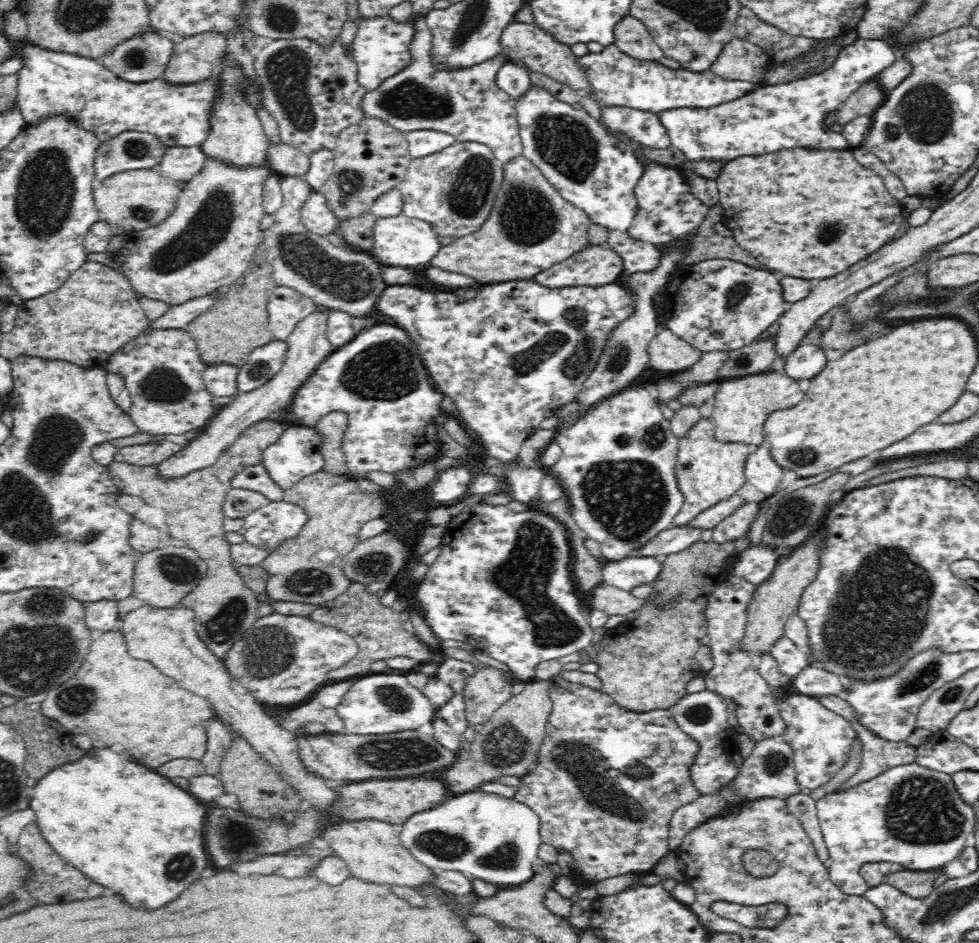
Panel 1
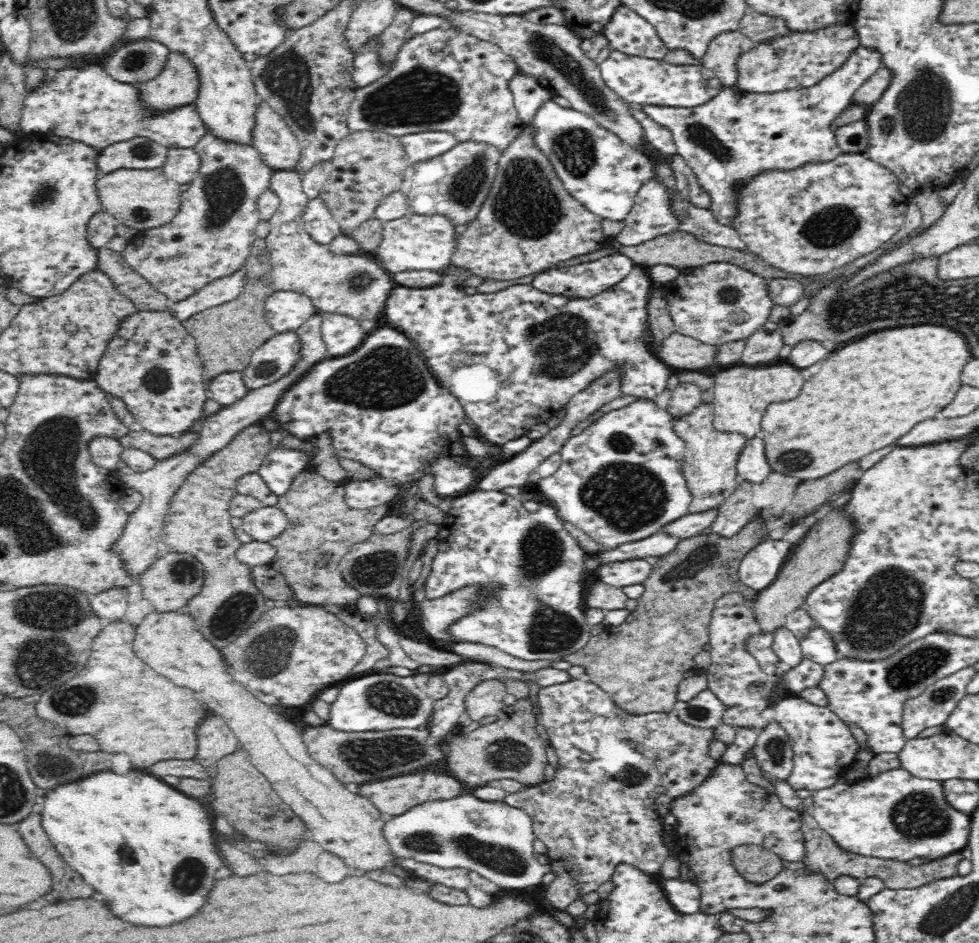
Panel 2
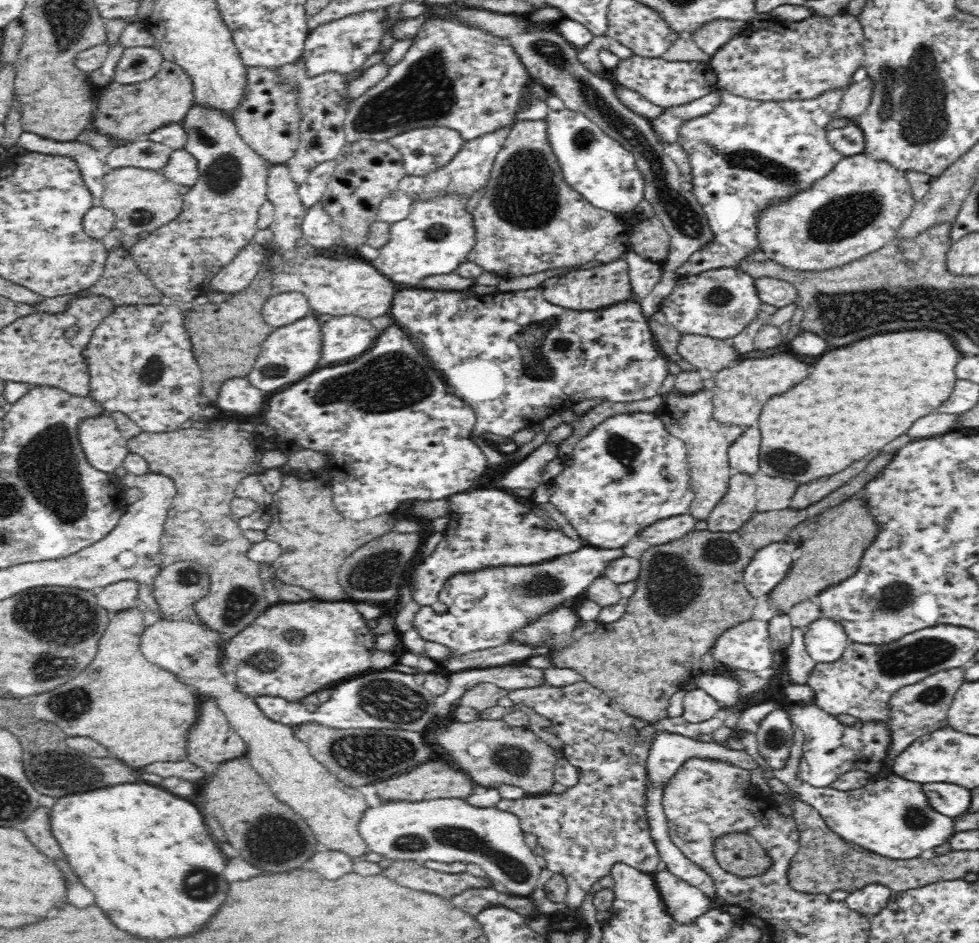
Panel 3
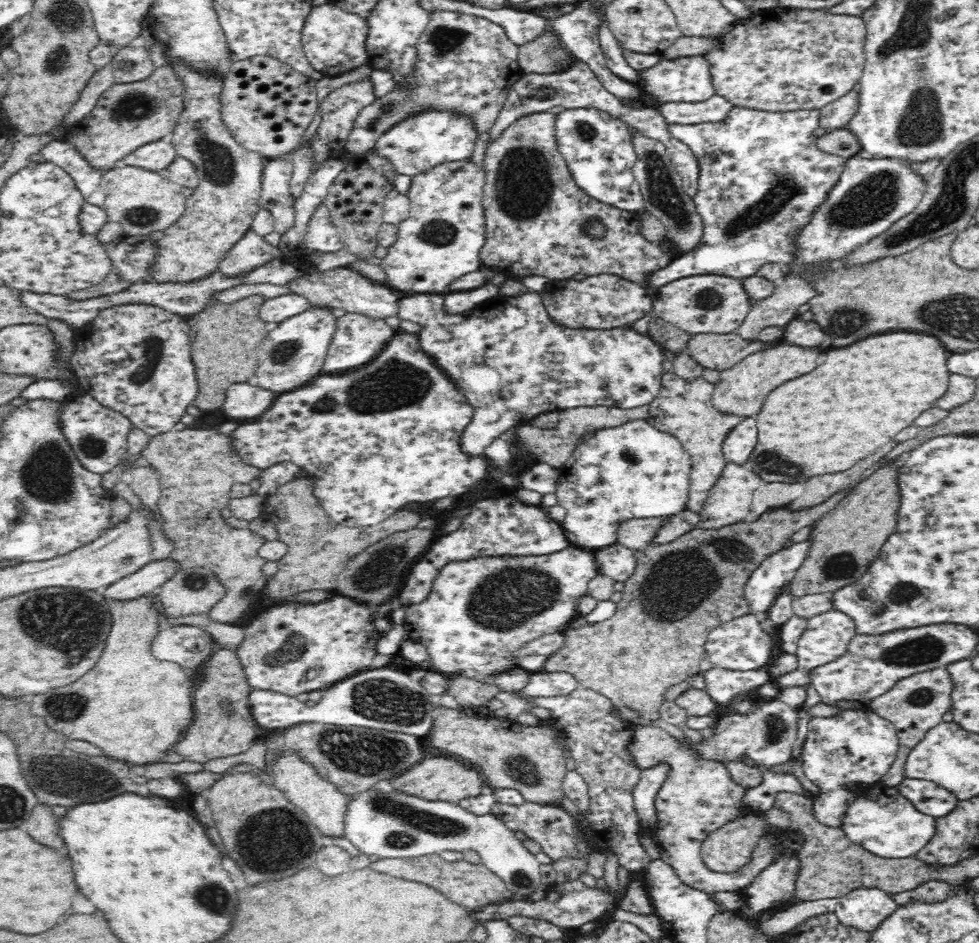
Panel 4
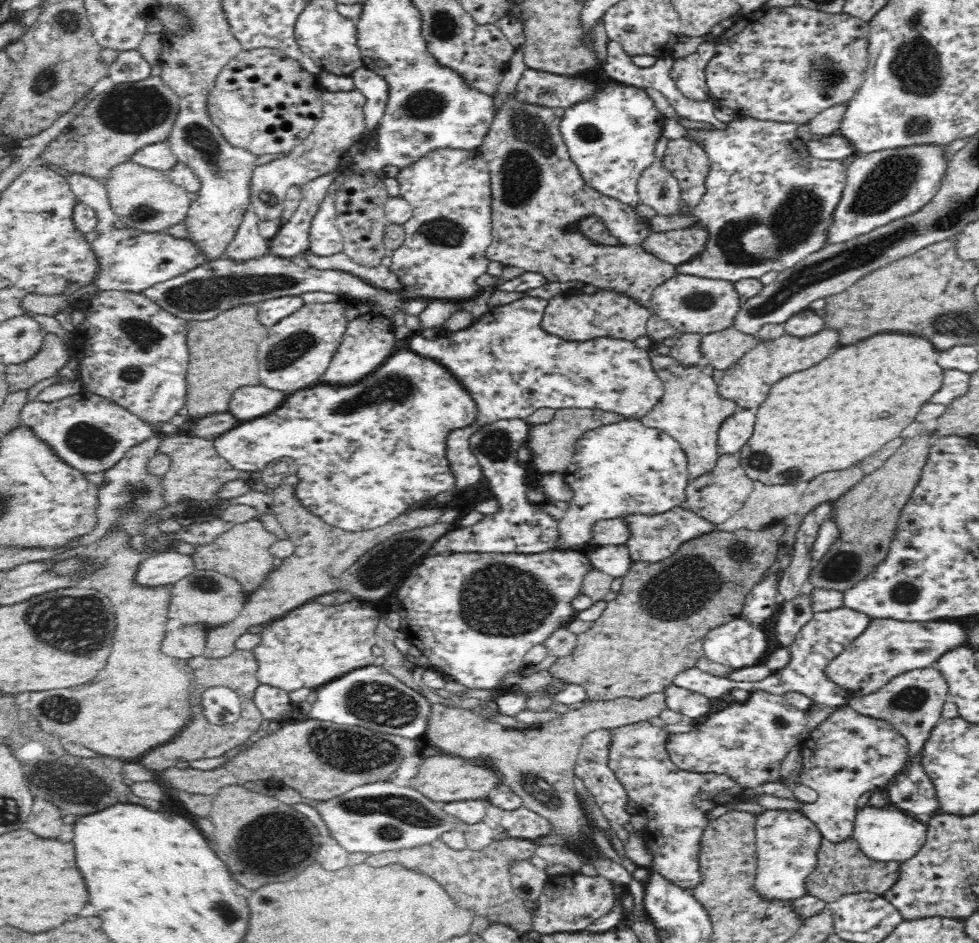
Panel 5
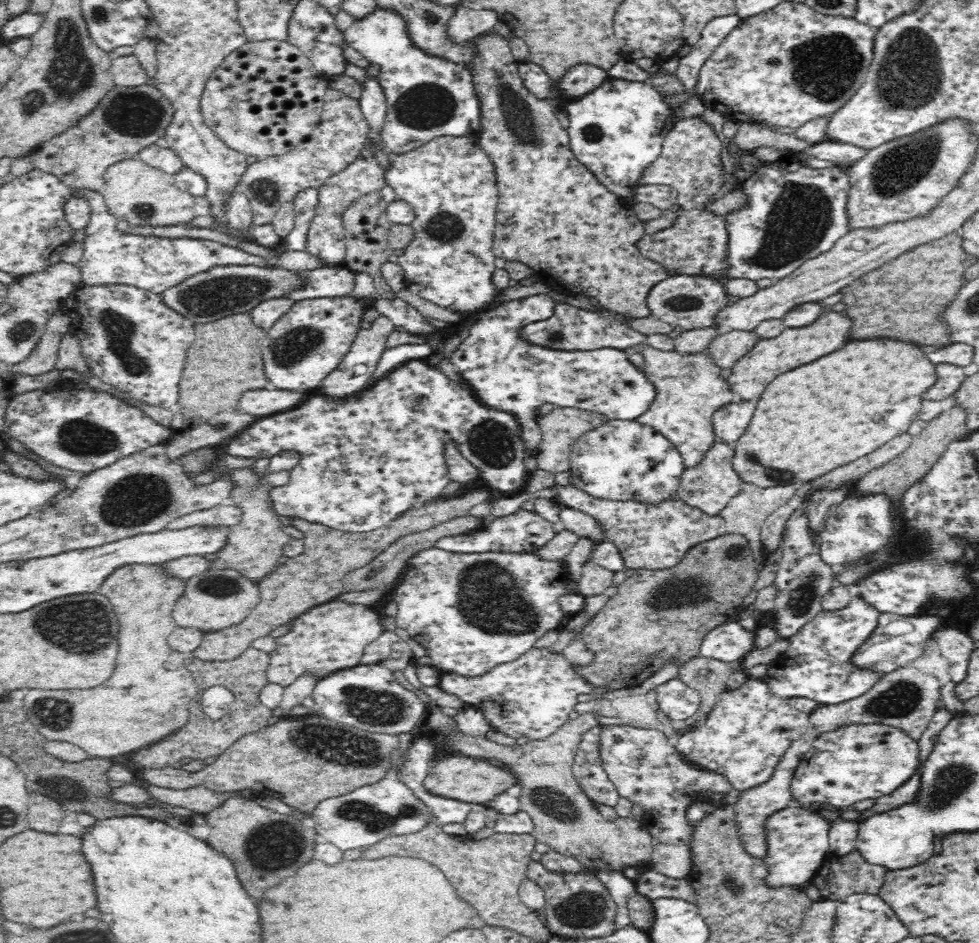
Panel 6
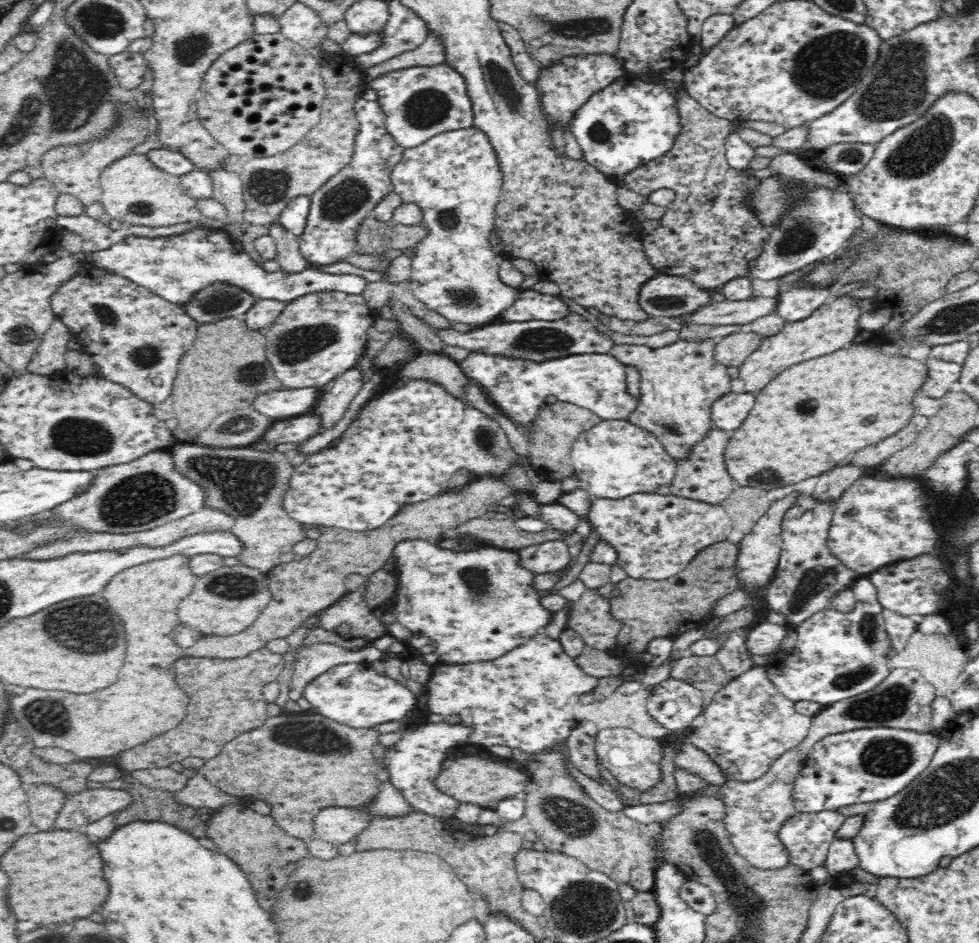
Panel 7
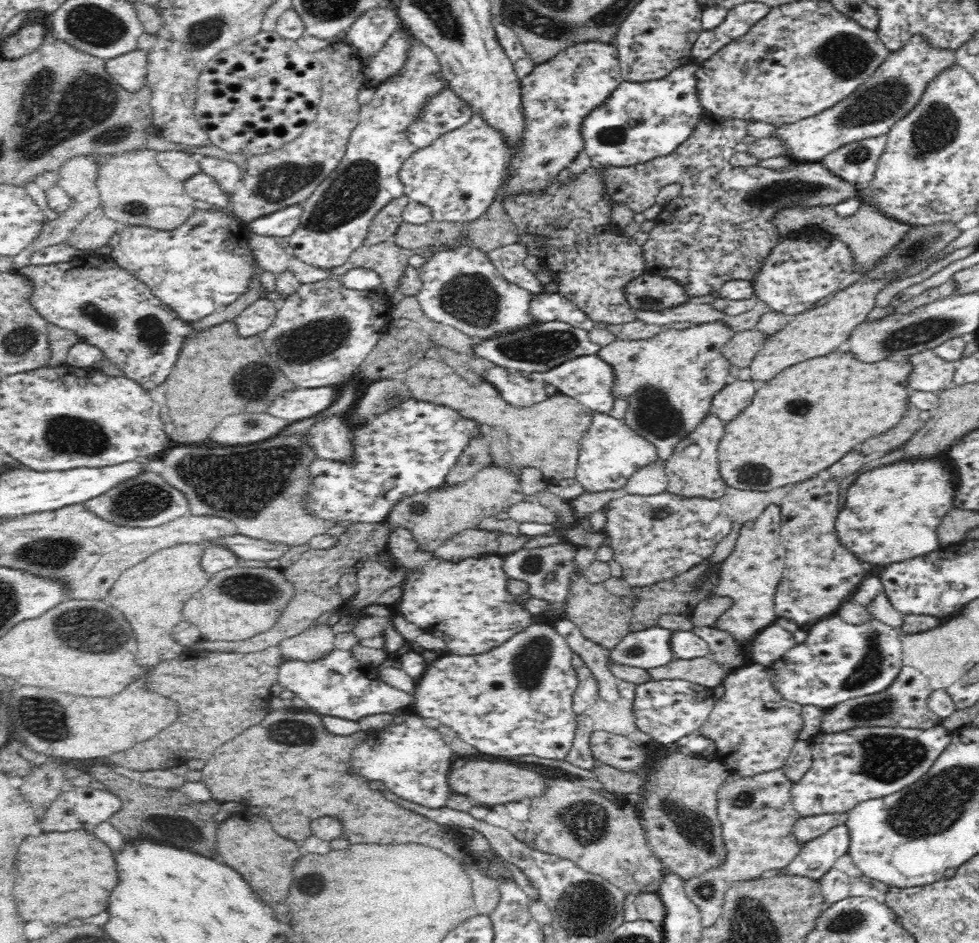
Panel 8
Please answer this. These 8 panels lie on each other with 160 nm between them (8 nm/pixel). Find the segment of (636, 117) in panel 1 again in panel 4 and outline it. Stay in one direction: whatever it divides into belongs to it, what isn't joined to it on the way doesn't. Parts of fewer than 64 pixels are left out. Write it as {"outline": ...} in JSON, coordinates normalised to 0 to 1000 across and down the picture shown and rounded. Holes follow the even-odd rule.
{"outline":[[[730,101],[712,109],[675,109],[672,116],[683,131],[717,131],[739,128],[748,113],[744,105]]]}

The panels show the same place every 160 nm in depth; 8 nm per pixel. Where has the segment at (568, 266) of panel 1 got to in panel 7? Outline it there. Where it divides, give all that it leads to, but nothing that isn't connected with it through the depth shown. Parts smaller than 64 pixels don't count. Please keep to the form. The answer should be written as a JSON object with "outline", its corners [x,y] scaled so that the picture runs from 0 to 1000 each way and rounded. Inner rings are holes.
{"outline":[[[584,332],[574,339],[507,343],[484,349],[478,354],[466,352],[464,349],[451,350],[445,354],[451,358],[455,365],[476,369],[480,374],[515,378],[522,382],[541,382],[549,386],[558,384],[558,382],[570,382],[570,380],[589,375],[621,374],[628,366],[627,362],[622,361],[616,354],[612,354],[601,339],[589,332]]]}

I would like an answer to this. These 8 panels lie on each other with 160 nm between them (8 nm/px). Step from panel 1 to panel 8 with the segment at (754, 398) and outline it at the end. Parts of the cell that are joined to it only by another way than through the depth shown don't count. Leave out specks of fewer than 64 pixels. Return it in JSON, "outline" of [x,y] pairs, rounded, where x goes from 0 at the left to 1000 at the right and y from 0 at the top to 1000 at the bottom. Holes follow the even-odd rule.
{"outline":[[[977,235],[928,239],[923,252],[909,267],[905,267],[887,288],[880,290],[876,297],[856,308],[842,324],[836,324],[831,329],[826,328],[809,336],[808,341],[800,350],[784,356],[765,389],[769,403],[787,403],[803,390],[819,385],[819,382],[827,382],[827,380],[852,373],[860,363],[867,361],[872,348],[886,339],[887,333],[895,324],[895,317],[900,308],[916,297],[944,288],[950,281],[971,269],[966,268],[963,273],[956,271],[974,257],[983,246],[977,241]]]}

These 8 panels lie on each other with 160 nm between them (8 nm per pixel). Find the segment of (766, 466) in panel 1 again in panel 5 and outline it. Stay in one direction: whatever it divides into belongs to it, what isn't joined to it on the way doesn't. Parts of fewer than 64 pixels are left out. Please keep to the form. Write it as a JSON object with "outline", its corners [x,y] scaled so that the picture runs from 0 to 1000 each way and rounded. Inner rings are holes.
{"outline":[[[753,434],[742,441],[732,456],[732,478],[736,481],[753,483],[754,477],[764,469],[770,456],[772,435]]]}

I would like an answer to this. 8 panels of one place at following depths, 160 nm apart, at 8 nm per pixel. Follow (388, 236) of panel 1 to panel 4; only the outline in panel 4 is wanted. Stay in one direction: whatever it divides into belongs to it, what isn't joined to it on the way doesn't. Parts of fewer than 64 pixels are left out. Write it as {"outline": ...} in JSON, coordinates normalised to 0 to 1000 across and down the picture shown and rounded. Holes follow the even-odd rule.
{"outline":[[[478,166],[472,170],[464,170],[464,172],[451,172],[451,174],[439,178],[439,180],[433,180],[433,182],[429,182],[429,185],[419,189],[419,199],[417,199],[415,206],[419,213],[418,228],[406,239],[408,252],[399,262],[396,262],[396,269],[390,275],[389,280],[391,287],[397,295],[400,305],[413,310],[414,313],[422,311],[455,312],[458,311],[458,308],[461,308],[462,299],[467,298],[471,293],[481,288],[490,287],[490,284],[494,281],[490,274],[490,266],[496,255],[496,234],[492,216],[495,187],[495,179]]]}

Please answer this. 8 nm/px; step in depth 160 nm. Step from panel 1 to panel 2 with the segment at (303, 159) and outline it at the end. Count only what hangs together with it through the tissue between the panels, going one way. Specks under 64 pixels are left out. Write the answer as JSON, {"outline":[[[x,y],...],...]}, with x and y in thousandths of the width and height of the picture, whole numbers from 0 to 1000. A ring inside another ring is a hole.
{"outline":[[[272,107],[259,112],[256,154],[279,180],[303,179],[308,156],[292,128]]]}

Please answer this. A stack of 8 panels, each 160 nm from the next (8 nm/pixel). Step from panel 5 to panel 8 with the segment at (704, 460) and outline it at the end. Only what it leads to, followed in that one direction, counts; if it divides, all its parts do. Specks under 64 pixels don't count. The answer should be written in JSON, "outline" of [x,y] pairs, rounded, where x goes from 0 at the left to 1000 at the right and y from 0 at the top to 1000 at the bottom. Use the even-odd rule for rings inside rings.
{"outline":[[[739,339],[707,345],[701,350],[685,348],[661,361],[625,359],[609,373],[627,392],[623,419],[627,424],[636,422],[642,428],[638,449],[668,471],[672,486],[680,489],[689,472],[726,437],[729,419],[743,408],[742,399],[747,389],[736,368],[751,354]]]}

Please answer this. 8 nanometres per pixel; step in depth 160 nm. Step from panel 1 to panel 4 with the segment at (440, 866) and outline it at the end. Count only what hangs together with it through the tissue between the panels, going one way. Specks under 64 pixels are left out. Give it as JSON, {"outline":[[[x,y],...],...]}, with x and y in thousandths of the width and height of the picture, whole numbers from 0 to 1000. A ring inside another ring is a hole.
{"outline":[[[380,836],[358,843],[358,847],[351,861],[349,885],[369,905],[384,906],[393,911],[433,908],[450,905],[451,901],[485,901],[493,915],[517,936],[523,948],[539,952],[552,940],[553,914],[535,899],[525,881],[503,863],[485,865],[466,853],[434,848],[404,837],[390,840]]]}

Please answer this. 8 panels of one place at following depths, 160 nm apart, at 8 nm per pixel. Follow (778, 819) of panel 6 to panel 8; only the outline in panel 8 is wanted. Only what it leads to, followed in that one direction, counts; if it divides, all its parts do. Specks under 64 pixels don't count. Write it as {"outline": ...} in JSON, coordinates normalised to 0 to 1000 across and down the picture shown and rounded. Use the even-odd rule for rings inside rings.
{"outline":[[[854,862],[852,864],[840,863],[829,864],[825,866],[818,866],[812,873],[810,878],[810,885],[815,890],[815,894],[821,896],[827,891],[837,889],[844,884],[849,878],[862,875],[865,870],[864,862]]]}

